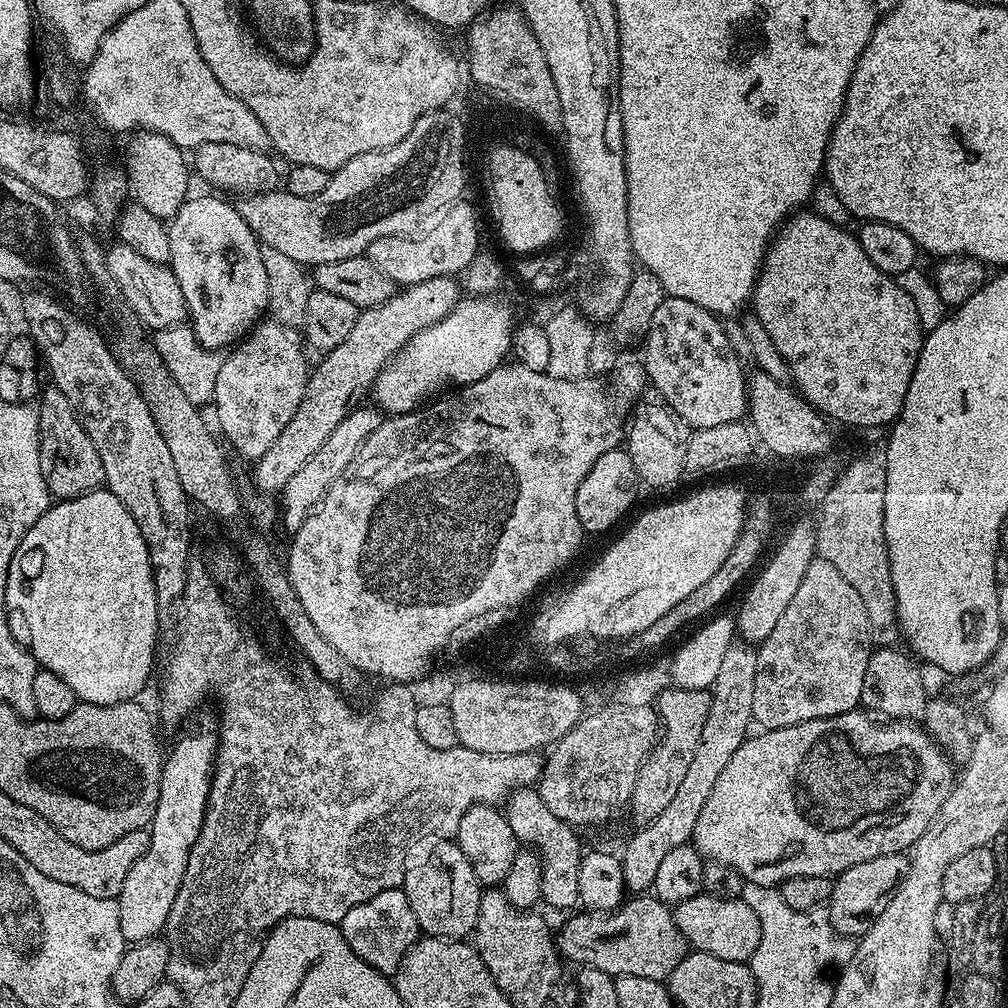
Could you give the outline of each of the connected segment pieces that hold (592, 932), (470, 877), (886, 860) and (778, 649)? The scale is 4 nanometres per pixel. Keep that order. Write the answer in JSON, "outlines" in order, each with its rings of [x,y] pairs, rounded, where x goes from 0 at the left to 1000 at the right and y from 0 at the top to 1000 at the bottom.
{"outlines":[[[[628,888],[620,892],[614,901],[608,901],[606,905],[598,907],[588,907],[583,903],[576,906],[576,909],[565,910],[557,919],[556,925],[554,921],[551,926],[552,943],[561,953],[572,952],[572,957],[587,957],[608,969],[632,968],[659,974],[665,966],[669,966],[669,958],[673,958],[673,954],[677,954],[677,950],[685,943],[682,931],[677,927],[677,923],[673,923],[669,915],[667,901],[658,897],[656,893],[652,893],[650,888]]],[[[441,835],[426,843],[419,856],[405,863],[399,880],[421,929],[454,933],[471,922],[478,878],[466,855],[462,855],[462,847],[458,847],[451,835]]],[[[897,845],[875,847],[871,851],[863,851],[863,855],[851,855],[851,859],[843,859],[843,863],[834,865],[828,870],[825,879],[825,890],[819,898],[821,910],[829,925],[842,931],[852,931],[867,919],[871,907],[883,899],[883,891],[895,879],[901,866],[902,850]]],[[[809,555],[792,581],[784,601],[780,601],[772,621],[753,640],[752,669],[748,673],[747,715],[755,723],[779,722],[805,714],[818,714],[836,706],[844,706],[853,698],[855,673],[859,673],[859,661],[867,646],[867,628],[861,622],[859,601],[851,593],[851,585],[823,562],[823,558]]]]}

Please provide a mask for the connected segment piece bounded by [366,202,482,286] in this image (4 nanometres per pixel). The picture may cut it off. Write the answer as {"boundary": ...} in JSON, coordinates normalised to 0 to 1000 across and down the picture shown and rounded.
{"boundary":[[[453,200],[443,207],[418,238],[413,238],[414,236],[409,234],[388,234],[367,240],[363,251],[365,259],[375,264],[375,268],[379,268],[379,272],[383,272],[383,276],[387,276],[394,284],[423,280],[436,274],[452,276],[460,272],[478,246],[472,210],[460,201]]]}

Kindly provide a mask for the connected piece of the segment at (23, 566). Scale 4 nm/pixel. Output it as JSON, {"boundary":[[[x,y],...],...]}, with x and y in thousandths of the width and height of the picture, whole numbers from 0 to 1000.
{"boundary":[[[97,483],[92,488],[86,488],[72,496],[53,499],[44,507],[42,514],[38,514],[38,518],[34,518],[34,522],[30,522],[30,526],[26,526],[26,530],[22,534],[18,546],[14,546],[14,554],[10,558],[4,600],[8,606],[8,620],[17,637],[31,647],[37,660],[43,666],[58,669],[58,673],[62,673],[62,677],[65,677],[65,681],[69,681],[69,685],[73,685],[76,695],[97,700],[109,700],[117,696],[136,693],[140,689],[138,687],[146,681],[147,674],[151,671],[151,658],[155,655],[155,622],[159,619],[161,608],[155,599],[149,550],[145,546],[141,526],[137,526],[137,518],[133,518],[133,514],[129,514],[129,506],[125,506],[125,502],[121,502],[121,498],[117,498],[117,494],[113,494],[113,490],[107,487],[106,483]]]}

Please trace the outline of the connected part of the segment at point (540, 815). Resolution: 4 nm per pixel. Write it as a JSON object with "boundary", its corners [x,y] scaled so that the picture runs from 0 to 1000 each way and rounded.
{"boundary":[[[531,781],[512,782],[504,790],[500,797],[500,811],[506,815],[506,823],[510,823],[513,834],[517,838],[523,839],[531,844],[536,850],[538,859],[538,879],[536,880],[537,894],[548,901],[567,901],[575,897],[575,880],[573,879],[573,859],[577,848],[575,833],[571,830],[572,822],[567,819],[562,820],[560,814],[555,813],[550,808],[546,808],[546,803],[542,796],[538,795],[535,785]]]}

